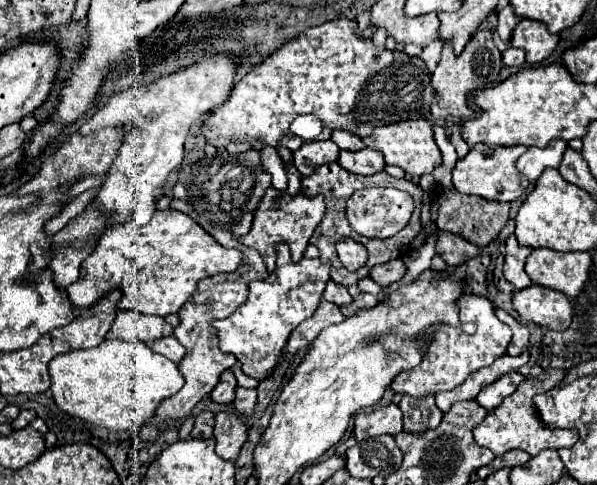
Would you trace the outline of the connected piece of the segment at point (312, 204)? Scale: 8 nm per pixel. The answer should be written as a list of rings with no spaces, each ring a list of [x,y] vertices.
[[[268,188],[266,194],[260,200],[260,206],[254,214],[254,222],[252,222],[252,230],[240,238],[240,244],[250,246],[254,250],[260,252],[260,256],[266,262],[268,272],[272,272],[276,268],[276,246],[280,242],[288,242],[290,244],[290,252],[292,252],[292,260],[298,262],[304,254],[304,248],[308,246],[308,240],[314,232],[314,228],[320,224],[324,216],[324,196],[318,194],[314,198],[298,192],[296,196],[288,194],[286,190],[276,190],[276,188]]]

